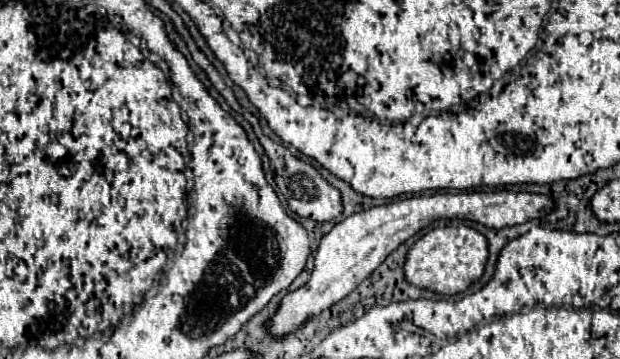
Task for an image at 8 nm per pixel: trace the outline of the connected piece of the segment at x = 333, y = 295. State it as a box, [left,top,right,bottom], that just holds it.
[270,190,556,336]

